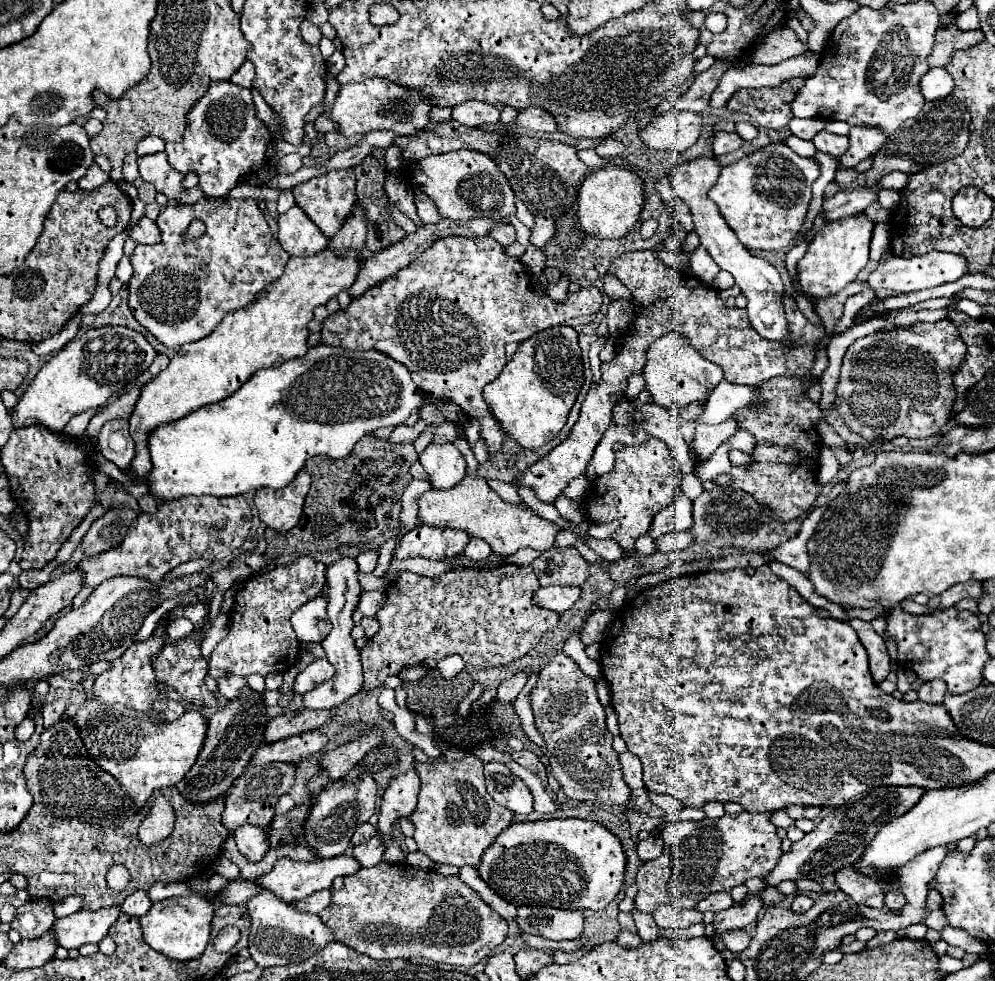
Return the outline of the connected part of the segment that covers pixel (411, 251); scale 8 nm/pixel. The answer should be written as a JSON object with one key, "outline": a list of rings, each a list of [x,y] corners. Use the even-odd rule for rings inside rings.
{"outline":[[[443,218],[443,220],[439,220],[437,224],[417,228],[415,234],[409,234],[407,238],[399,240],[399,244],[395,244],[395,248],[387,248],[387,252],[375,252],[375,254],[371,254],[371,256],[365,260],[363,272],[359,272],[359,280],[347,290],[347,294],[349,294],[351,298],[355,298],[355,296],[357,296],[357,298],[363,296],[369,288],[381,284],[383,280],[395,276],[399,270],[407,268],[413,260],[417,260],[417,258],[421,256],[423,250],[427,250],[427,248],[429,248],[435,240],[439,240],[439,238],[445,238],[445,236],[451,236],[451,234],[457,234],[457,236],[469,236],[469,238],[471,238],[471,236],[487,236],[493,224],[497,224],[497,222],[495,222],[495,220],[481,220],[481,218],[467,220],[467,222],[461,222],[461,220],[447,220],[447,218]]]}

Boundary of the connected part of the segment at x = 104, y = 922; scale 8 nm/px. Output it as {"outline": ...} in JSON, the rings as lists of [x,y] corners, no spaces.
{"outline":[[[115,906],[115,908],[101,908],[95,912],[79,910],[71,916],[59,918],[53,924],[55,944],[67,950],[79,948],[89,942],[99,944],[107,936],[111,924],[119,918],[119,914],[121,914],[121,908]]]}

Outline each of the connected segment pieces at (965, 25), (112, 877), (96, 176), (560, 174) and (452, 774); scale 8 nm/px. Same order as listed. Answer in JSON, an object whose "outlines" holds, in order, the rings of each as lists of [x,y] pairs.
{"outlines":[[[[972,6],[965,12],[961,12],[955,18],[955,24],[959,30],[975,30],[979,28],[979,16],[977,9]]],[[[113,865],[111,869],[109,869],[106,880],[107,881],[117,881],[117,889],[123,890],[126,886],[126,881],[128,883],[129,872],[128,871],[118,871],[118,870],[127,870],[124,866],[121,865]]],[[[91,164],[89,170],[85,172],[85,176],[79,180],[79,188],[81,190],[95,190],[97,186],[101,186],[105,180],[109,178],[109,174],[105,174],[99,164]]],[[[531,136],[515,138],[509,148],[499,152],[499,160],[495,160],[495,164],[507,176],[515,196],[521,198],[529,212],[535,216],[529,242],[535,248],[543,248],[553,238],[555,218],[577,206],[577,186],[583,182],[589,166],[579,160],[575,146]]],[[[471,754],[455,762],[415,762],[421,776],[421,792],[415,812],[409,816],[415,826],[413,840],[419,852],[437,864],[453,866],[479,866],[481,854],[495,842],[495,838],[511,826],[513,812],[501,808],[485,790],[483,762]]]]}

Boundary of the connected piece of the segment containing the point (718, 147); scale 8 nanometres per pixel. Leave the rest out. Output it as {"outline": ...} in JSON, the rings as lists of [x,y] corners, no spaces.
{"outline":[[[715,132],[713,136],[713,154],[721,156],[727,152],[737,150],[743,144],[739,134],[731,134],[731,132]]]}

